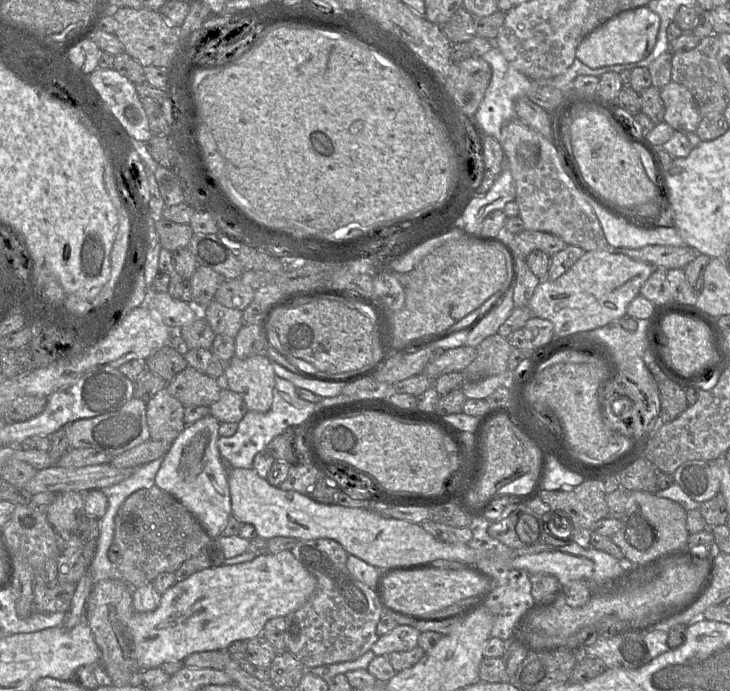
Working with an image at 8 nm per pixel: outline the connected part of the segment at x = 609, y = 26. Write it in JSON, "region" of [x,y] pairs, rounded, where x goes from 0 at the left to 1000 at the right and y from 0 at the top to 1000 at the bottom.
{"region":[[[886,9],[856,14],[816,39],[797,56],[789,84],[808,98],[870,91],[884,85],[895,72],[904,41],[904,25]]]}

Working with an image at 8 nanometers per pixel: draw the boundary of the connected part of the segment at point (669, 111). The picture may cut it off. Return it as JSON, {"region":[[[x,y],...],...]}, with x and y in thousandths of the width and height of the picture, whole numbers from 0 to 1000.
{"region":[[[919,117],[904,129],[904,136],[911,153],[910,177],[923,188],[952,192],[962,169],[944,130]]]}

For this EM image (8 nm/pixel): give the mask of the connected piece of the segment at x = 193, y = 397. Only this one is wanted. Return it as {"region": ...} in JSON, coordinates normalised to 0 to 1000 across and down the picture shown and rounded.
{"region":[[[258,528],[230,553],[227,562],[253,589],[288,588],[300,579],[305,556],[303,550]]]}

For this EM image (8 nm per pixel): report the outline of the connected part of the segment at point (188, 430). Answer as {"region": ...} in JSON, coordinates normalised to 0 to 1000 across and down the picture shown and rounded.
{"region":[[[289,599],[255,615],[236,640],[212,689],[212,703],[240,719],[271,753],[289,780],[297,780],[318,745],[312,676],[299,651],[301,611]]]}

